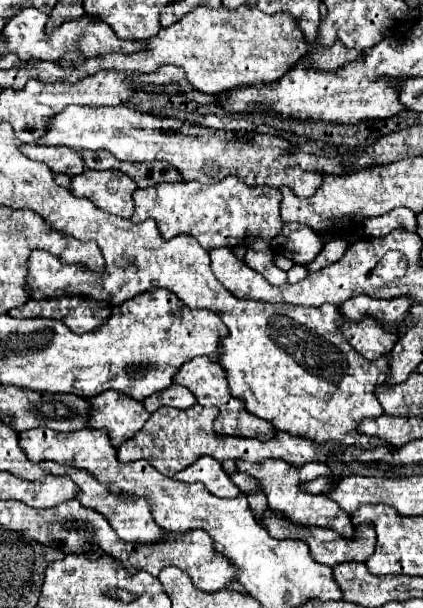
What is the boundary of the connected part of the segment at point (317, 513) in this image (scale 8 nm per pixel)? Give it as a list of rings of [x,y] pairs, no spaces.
[[[266,459],[261,465],[256,464],[256,468],[238,468],[238,470],[248,472],[250,476],[254,476],[262,482],[262,490],[268,498],[268,504],[270,504],[272,512],[284,514],[286,520],[290,520],[294,524],[312,524],[312,526],[330,528],[344,538],[354,536],[354,526],[350,522],[350,516],[344,514],[344,510],[340,506],[336,506],[336,502],[332,502],[328,496],[312,496],[312,494],[308,494],[300,488],[302,482],[314,480],[318,476],[328,476],[330,468],[326,464],[312,462],[312,464],[304,464],[300,468],[294,468],[282,459]]]

